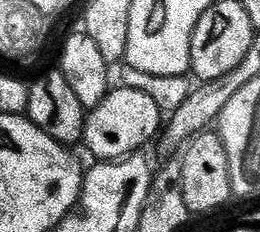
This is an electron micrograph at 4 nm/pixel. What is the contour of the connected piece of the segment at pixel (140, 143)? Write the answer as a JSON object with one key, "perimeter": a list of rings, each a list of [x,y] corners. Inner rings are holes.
{"perimeter":[[[113,88],[106,99],[102,99],[102,103],[98,103],[98,107],[87,114],[84,124],[83,144],[88,144],[89,151],[100,161],[119,161],[121,157],[131,157],[141,152],[147,141],[155,137],[157,140],[162,129],[162,105],[147,89],[119,88]]]}

